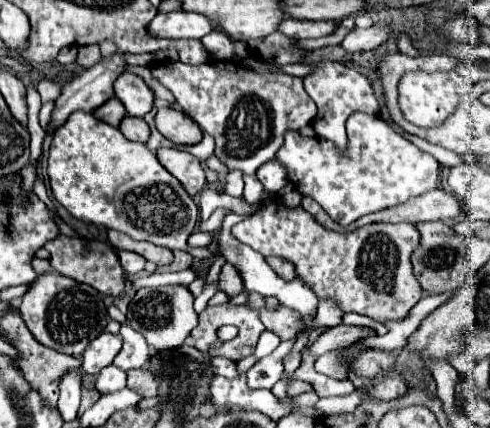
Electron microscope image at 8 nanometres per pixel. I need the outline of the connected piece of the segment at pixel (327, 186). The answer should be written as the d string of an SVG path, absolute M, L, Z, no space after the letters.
M353 113L347 119L347 139L347 149L341 151L327 139L287 131L285 143L275 155L275 161L285 167L289 183L301 195L315 199L333 221L349 225L367 213L405 203L405 199L437 187L439 161L397 135L381 117Z

